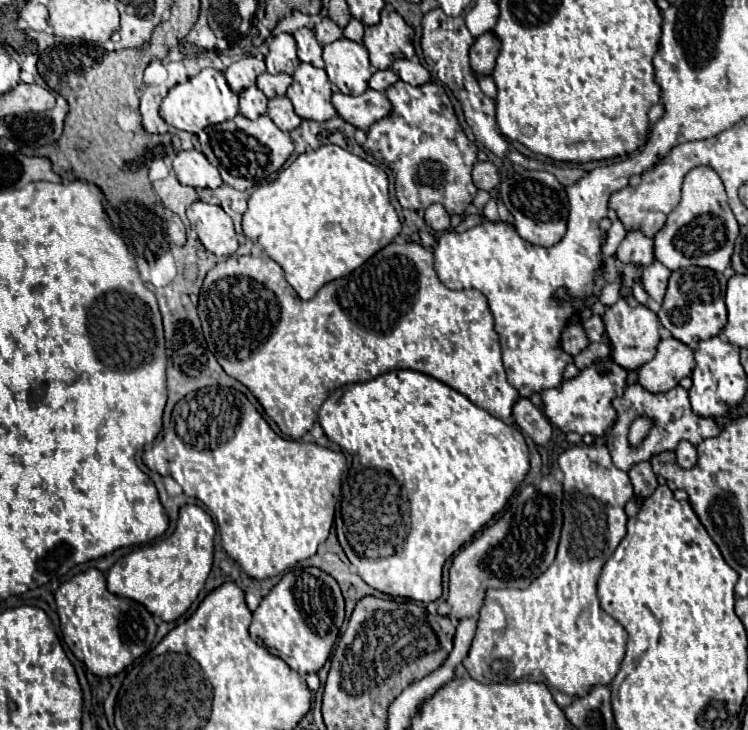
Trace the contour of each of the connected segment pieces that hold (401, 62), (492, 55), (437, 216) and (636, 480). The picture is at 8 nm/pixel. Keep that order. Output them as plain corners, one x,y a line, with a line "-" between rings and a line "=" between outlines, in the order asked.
398,59
394,61
394,65
390,67
402,81
410,83
410,85
424,85
430,81
430,71
420,65
420,63
412,63
408,59
=
492,31
480,35
474,41
474,45
472,45
472,69
476,69
476,75
492,73
498,51
500,51
500,39
=
434,203
434,205
430,205
428,209
426,209
426,213
424,213
424,219
426,219
426,223
436,231
436,233
444,233
444,231
448,231
452,225
450,225
450,215
448,215
448,211
444,209
444,205
440,205
440,203
=
640,461
636,465
632,465
632,469
628,471
630,481
634,485
634,493
638,499
644,499
648,495
654,493
654,489
658,487
658,479
652,471
652,465
648,461

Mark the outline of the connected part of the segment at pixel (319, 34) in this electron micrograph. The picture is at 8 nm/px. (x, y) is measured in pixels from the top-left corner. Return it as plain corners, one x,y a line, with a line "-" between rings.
324,17
316,27
314,27
314,35
316,35
316,41
320,45
328,45
336,39
342,37
342,29
330,19
330,17

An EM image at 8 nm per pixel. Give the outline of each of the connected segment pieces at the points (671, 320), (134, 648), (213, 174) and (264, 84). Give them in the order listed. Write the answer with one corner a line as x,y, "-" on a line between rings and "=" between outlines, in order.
696,265
672,271
662,309
658,311
658,319
672,333
674,339
686,345
694,345
696,341
714,337
726,325
724,295
726,295
726,277
722,273
=
98,569
74,575
54,593
60,617
60,629
66,645
88,671
98,677
112,677
144,655
154,641
156,623
144,605
122,599
106,589
106,579
=
190,149
190,151
180,151
174,157
174,173
182,185
190,187
208,187
216,189
222,185
220,173
210,161
204,157
204,153
=
262,73
258,77
258,89
268,97
282,97
286,93
286,89
290,87
292,77
290,75
270,75
270,73

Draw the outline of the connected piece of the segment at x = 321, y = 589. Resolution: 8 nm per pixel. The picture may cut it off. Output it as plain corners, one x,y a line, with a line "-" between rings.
300,567
290,569
280,583
262,599
254,611
250,625
250,637
264,645
272,655
280,657
300,675
316,673
338,639
340,625
344,621
344,597
334,577
316,569

